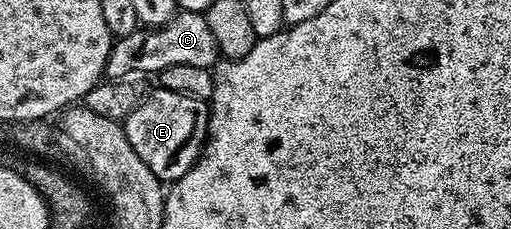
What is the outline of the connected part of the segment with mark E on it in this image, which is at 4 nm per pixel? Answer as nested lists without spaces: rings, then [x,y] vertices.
[[[156,88],[138,104],[138,108],[134,108],[134,112],[130,112],[122,125],[126,140],[130,140],[130,148],[142,156],[146,168],[150,168],[150,172],[154,172],[161,182],[171,184],[186,176],[189,168],[200,159],[200,151],[208,136],[209,117],[208,102]]]

